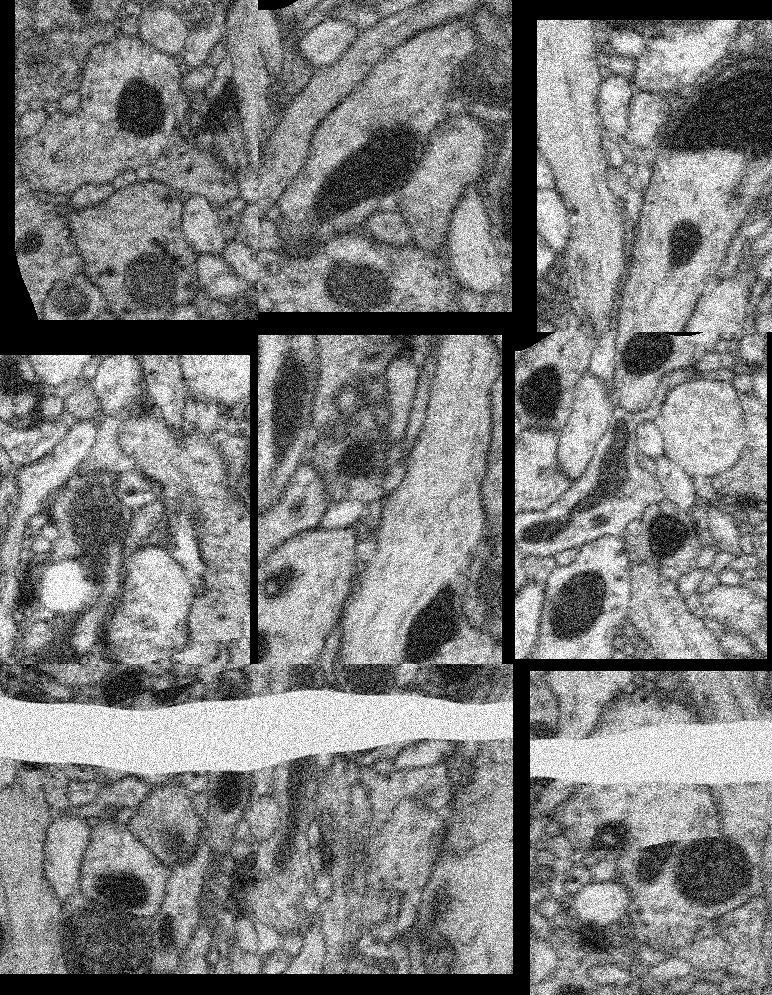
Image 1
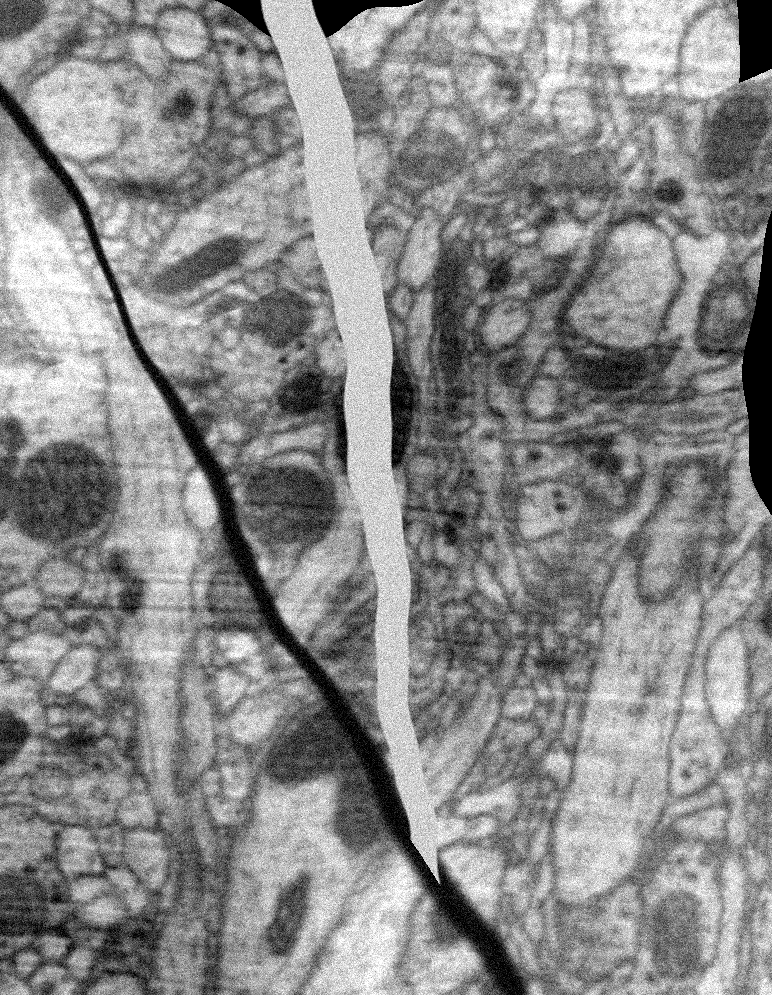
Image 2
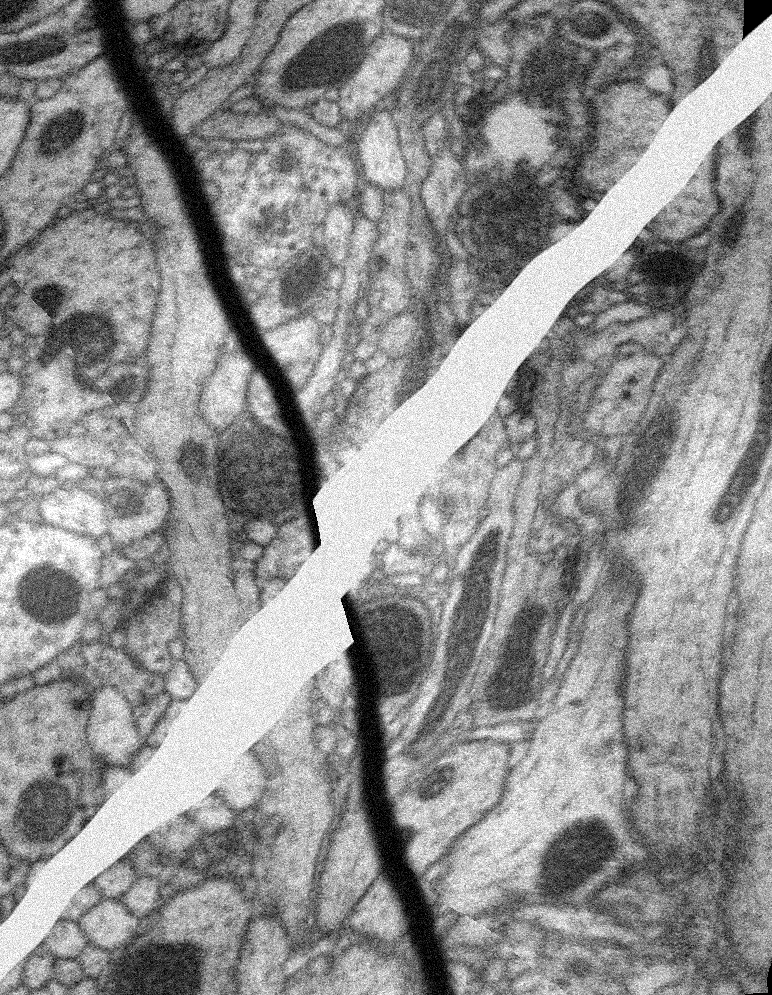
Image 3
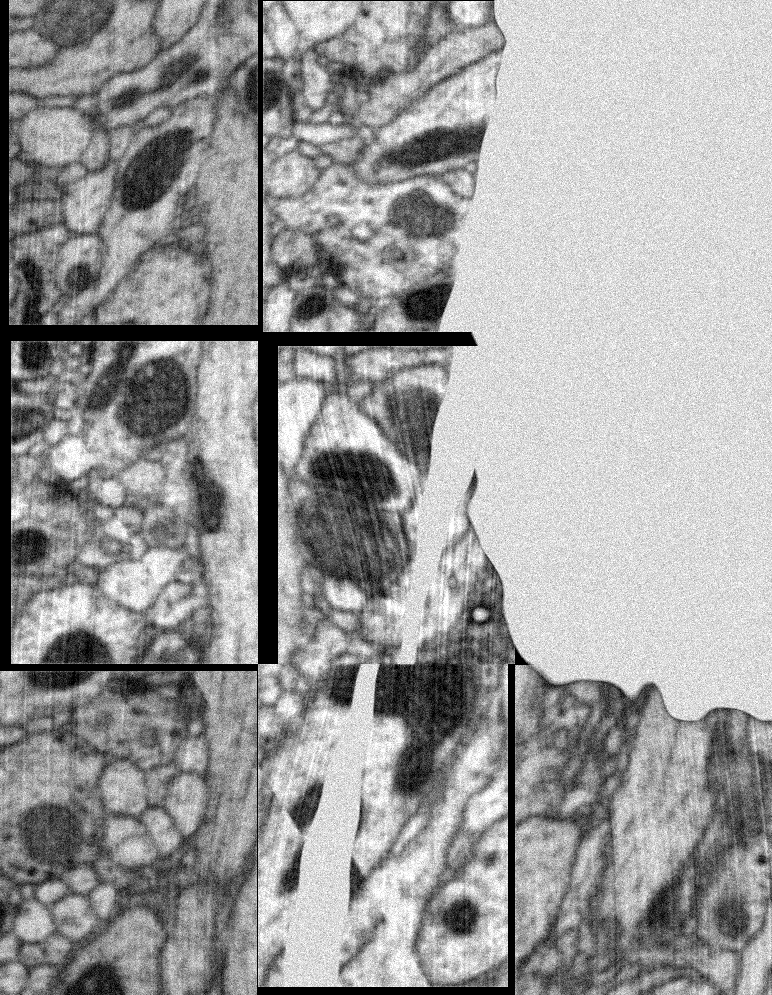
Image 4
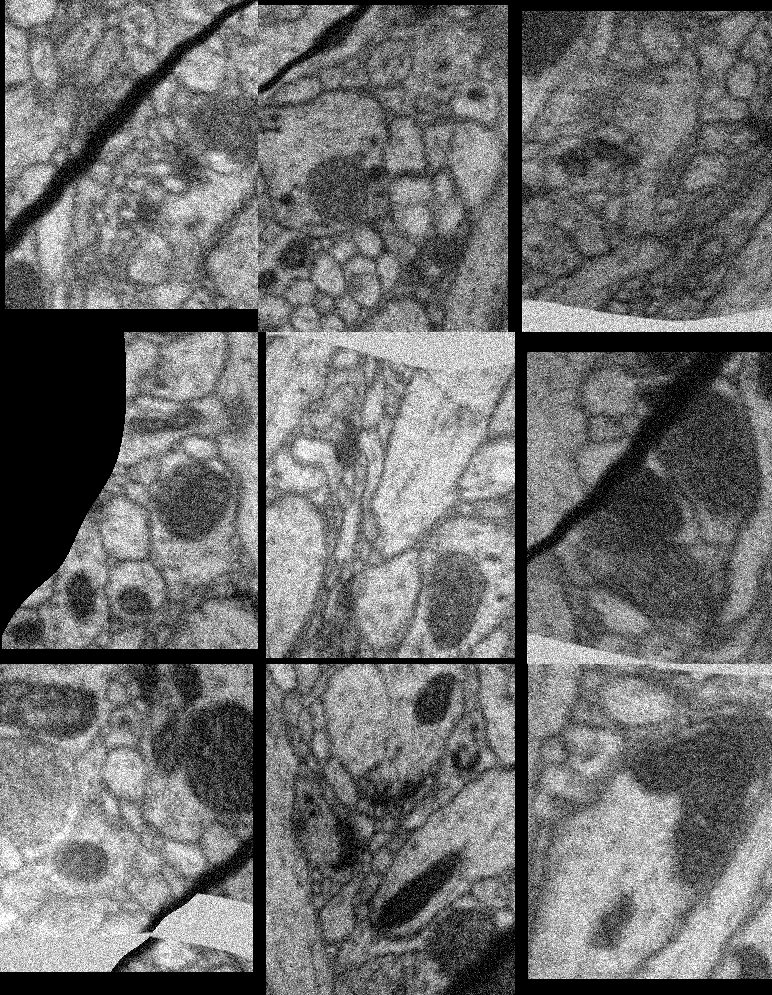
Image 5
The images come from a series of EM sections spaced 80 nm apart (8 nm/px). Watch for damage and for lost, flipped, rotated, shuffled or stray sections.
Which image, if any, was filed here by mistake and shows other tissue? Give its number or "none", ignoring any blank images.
none

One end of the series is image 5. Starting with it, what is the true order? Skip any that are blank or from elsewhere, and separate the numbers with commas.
5, 2, 4, 1, 3

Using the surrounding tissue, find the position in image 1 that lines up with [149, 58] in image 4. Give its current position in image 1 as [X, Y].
[552, 499]

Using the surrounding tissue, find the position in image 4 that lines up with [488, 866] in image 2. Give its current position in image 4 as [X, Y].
[559, 847]

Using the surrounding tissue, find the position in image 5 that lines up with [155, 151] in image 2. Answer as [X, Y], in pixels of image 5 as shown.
[408, 752]

